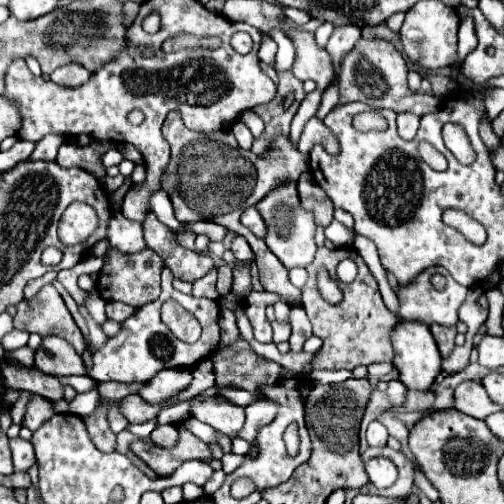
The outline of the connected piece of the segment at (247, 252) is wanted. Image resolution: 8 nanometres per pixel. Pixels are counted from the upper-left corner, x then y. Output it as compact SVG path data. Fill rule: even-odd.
M236 236L236 238L232 240L230 250L234 252L236 260L240 260L240 262L252 262L252 260L254 260L254 252L252 252L252 248L248 246L248 242L246 242L242 236Z

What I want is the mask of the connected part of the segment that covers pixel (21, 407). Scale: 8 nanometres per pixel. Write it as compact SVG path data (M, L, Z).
M22 392L20 398L12 404L9 413L14 424L21 425L22 418L24 418L24 410L26 410L26 402L28 402L28 400L30 400L30 392Z

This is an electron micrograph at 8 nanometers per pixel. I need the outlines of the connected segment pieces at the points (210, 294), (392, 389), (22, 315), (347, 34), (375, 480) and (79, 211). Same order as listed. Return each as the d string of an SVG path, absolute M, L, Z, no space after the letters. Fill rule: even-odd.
M208 272L206 278L196 280L192 286L192 294L202 296L202 298L210 298L210 300L218 300L220 294L216 292L216 272Z
M400 380L388 382L386 394L388 394L388 398L390 398L390 402L392 402L394 406L402 406L402 402L404 402L404 390L406 390L406 386L404 386Z
M52 284L44 286L34 298L24 298L16 304L16 308L18 312L14 316L14 328L38 332L42 338L56 334L68 340L76 348L76 352L82 354L86 350L86 340L80 328L76 326L62 296Z
M344 24L342 28L334 28L326 50L332 56L334 62L334 70L340 70L340 62L346 56L346 52L350 52L354 48L354 44L360 40L362 36L362 28L354 28L354 24Z
M376 456L376 458L370 458L366 462L366 472L368 472L368 478L370 482L376 486L376 488L388 488L396 482L398 478L398 470L394 466L392 460L384 458L384 456Z
M74 202L62 214L58 236L62 244L74 246L74 244L84 242L96 228L98 228L98 218L96 218L94 208L90 208L84 202Z

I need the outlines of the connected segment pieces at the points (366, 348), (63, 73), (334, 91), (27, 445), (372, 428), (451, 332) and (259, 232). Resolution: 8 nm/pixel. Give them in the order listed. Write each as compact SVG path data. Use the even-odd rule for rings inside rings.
M326 246L318 248L316 258L308 268L308 282L302 286L302 304L304 304L304 310L310 318L310 322L312 322L314 334L324 340L324 346L320 348L320 352L314 360L314 368L354 370L360 364L370 366L370 364L378 364L378 362L392 362L394 352L392 352L390 332L396 326L398 316L394 312L390 312L386 308L386 304L382 302L378 282L374 280L372 272L368 270L366 262L362 260L362 256L356 250L348 250L348 248L328 250ZM344 258L352 258L358 264L358 276L350 284L340 282L340 288L344 292L344 300L340 304L332 306L326 300L322 300L322 296L318 294L316 272L318 272L318 268L328 268L330 276L336 278L336 266Z
M68 64L62 68L56 68L56 72L50 74L50 80L54 80L56 84L62 86L80 86L90 78L90 72L84 70L80 64Z
M332 84L330 88L324 90L322 104L320 104L320 108L318 108L318 118L324 118L336 104L338 104L338 84Z
M14 438L14 440L10 440L10 448L12 448L12 460L14 460L14 470L16 472L28 470L36 462L32 442L22 440L22 438Z
M370 422L368 430L366 430L367 442L370 446L386 446L388 440L388 430L380 424L380 422Z
M434 324L434 326L430 326L430 330L432 330L432 335L436 341L441 356L443 358L448 357L448 354L452 352L452 348L454 348L456 328L454 328L454 326L446 328L446 326L438 326L438 324Z
M254 206L248 208L246 212L242 212L240 222L242 222L256 238L264 238L264 236L266 236L266 224L264 224L262 216L258 214L258 210L256 210Z

